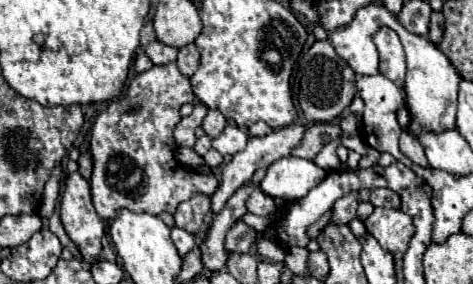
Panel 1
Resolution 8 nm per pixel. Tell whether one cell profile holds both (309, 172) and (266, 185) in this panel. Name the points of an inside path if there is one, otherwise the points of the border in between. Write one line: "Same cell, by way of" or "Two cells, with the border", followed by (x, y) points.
Same cell, by way of (268, 185)

